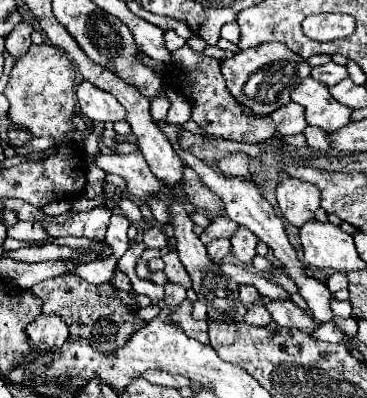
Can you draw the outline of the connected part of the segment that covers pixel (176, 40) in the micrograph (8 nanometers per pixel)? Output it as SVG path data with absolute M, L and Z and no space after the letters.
M173 30L165 31L164 39L167 49L171 52L181 48L186 43L186 40L179 37Z

